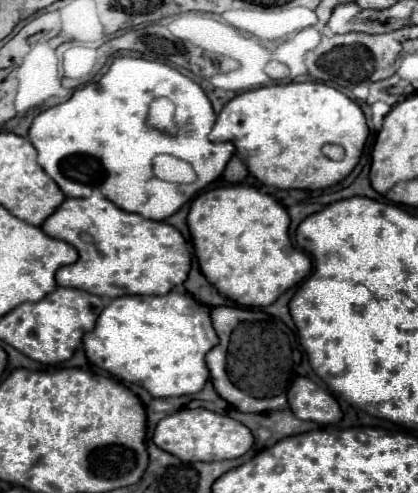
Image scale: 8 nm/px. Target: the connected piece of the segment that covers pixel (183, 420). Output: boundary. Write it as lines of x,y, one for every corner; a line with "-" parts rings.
186,408
164,417
156,425
154,443
160,449
172,453
174,457
178,457
186,463
194,463
194,461
236,459
254,445
254,437
246,425
230,419
228,415
220,415
220,413
214,413
205,408

